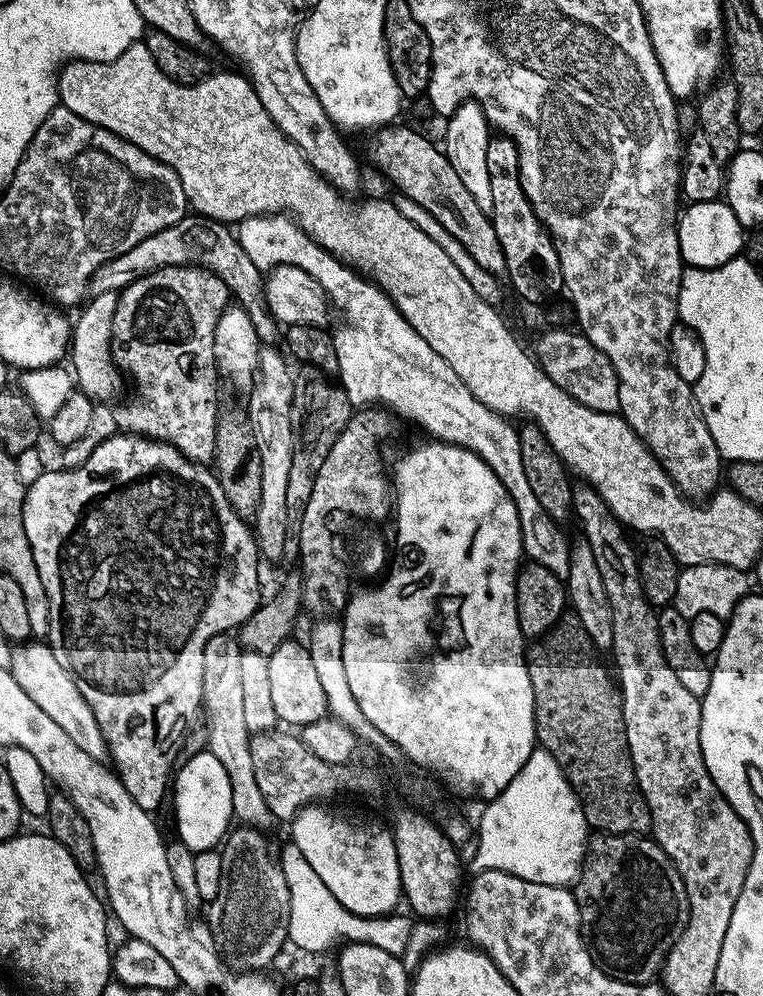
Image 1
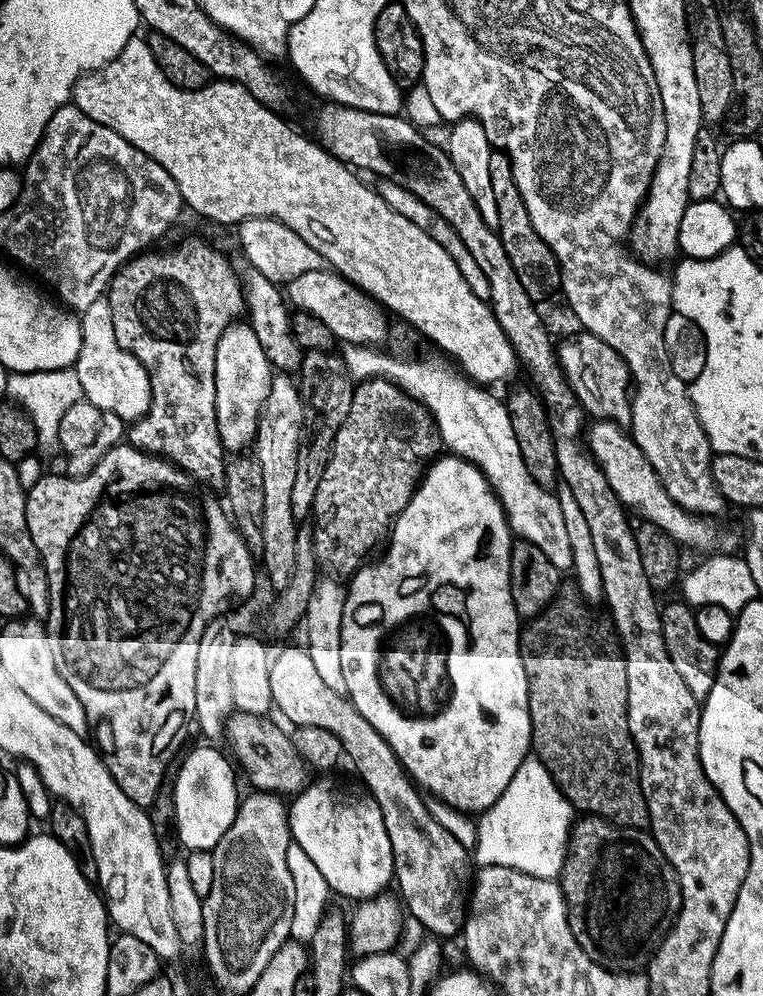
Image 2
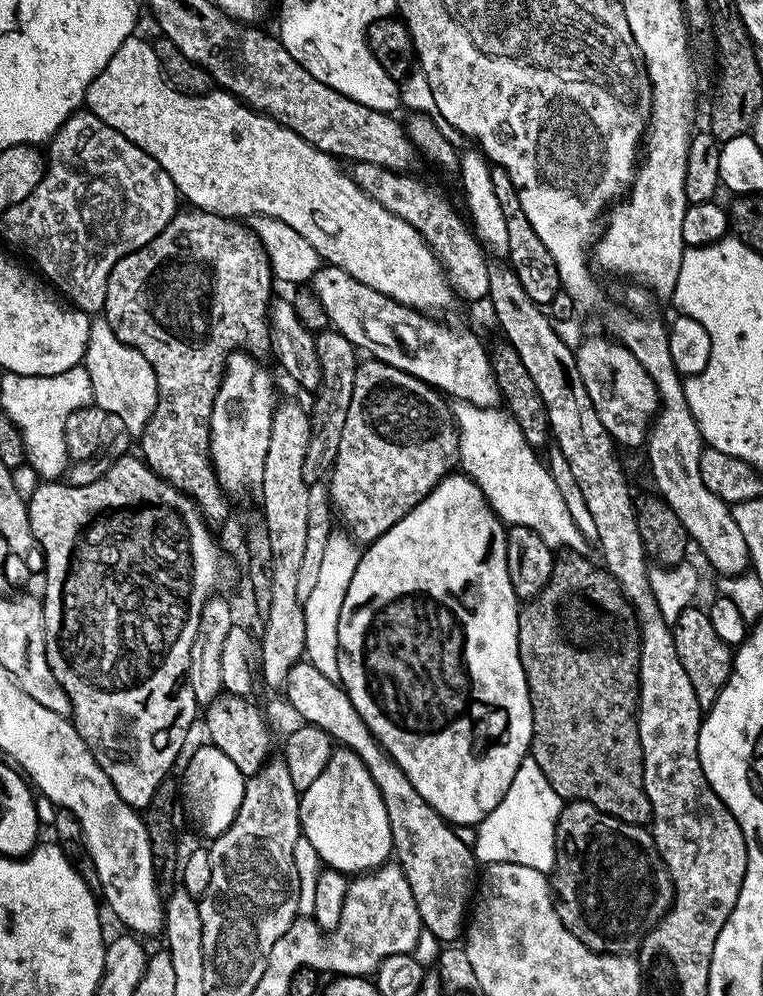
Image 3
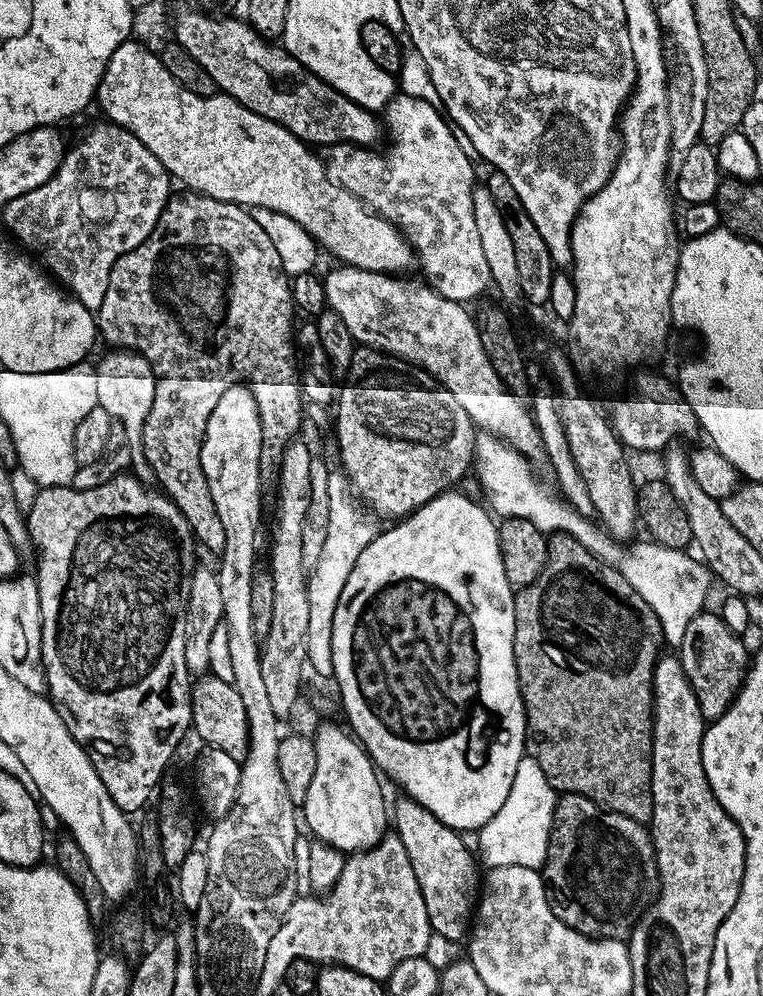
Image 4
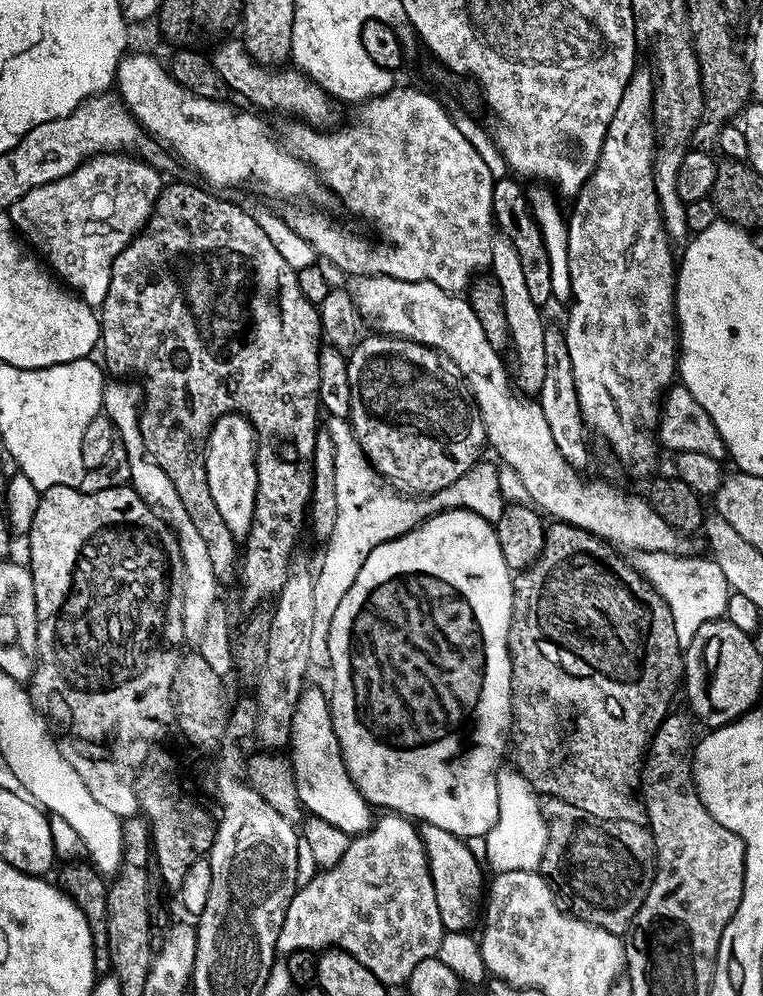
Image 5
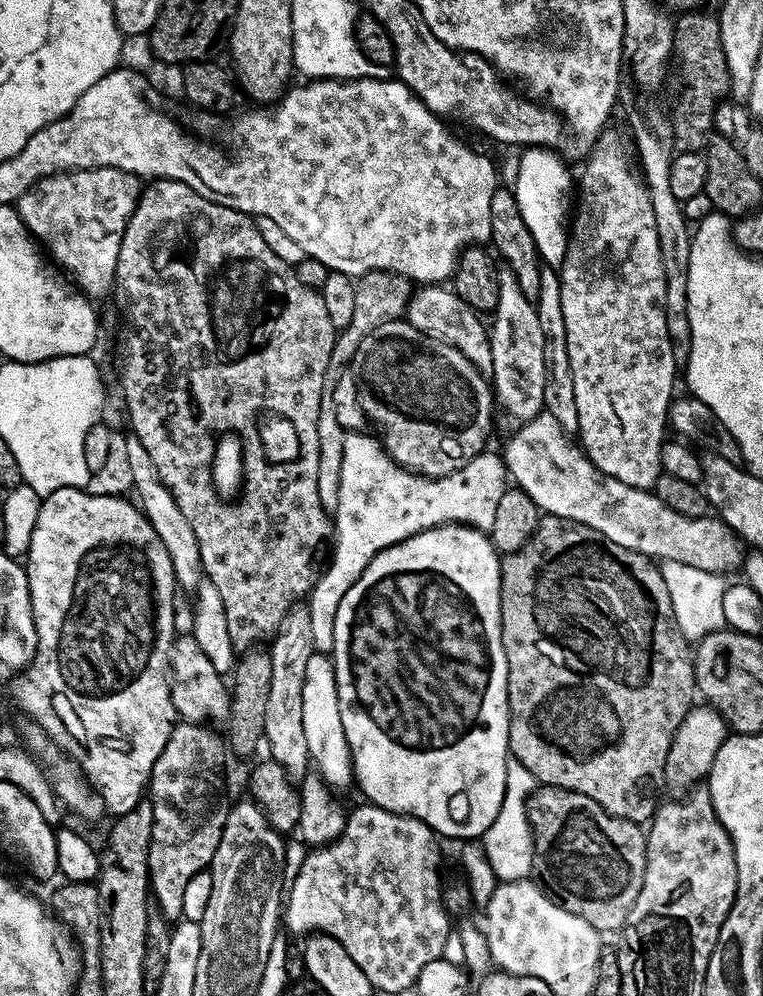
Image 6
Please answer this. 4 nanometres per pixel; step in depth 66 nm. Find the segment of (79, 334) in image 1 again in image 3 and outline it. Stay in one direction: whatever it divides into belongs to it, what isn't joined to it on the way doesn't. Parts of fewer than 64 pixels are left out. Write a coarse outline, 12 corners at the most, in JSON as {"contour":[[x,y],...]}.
{"contour":[[91,319],[92,399],[138,438],[158,402],[146,356]]}

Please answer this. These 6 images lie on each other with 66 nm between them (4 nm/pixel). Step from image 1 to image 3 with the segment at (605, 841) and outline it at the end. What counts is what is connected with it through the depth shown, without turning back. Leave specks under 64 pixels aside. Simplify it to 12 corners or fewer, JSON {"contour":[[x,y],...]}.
{"contour":[[585,800],[556,823],[556,913],[635,953],[674,895],[651,831]]}

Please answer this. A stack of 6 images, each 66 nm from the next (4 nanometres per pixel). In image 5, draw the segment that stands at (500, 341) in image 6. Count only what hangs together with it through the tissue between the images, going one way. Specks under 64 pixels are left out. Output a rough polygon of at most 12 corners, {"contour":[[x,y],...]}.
{"contour":[[492,237],[490,275],[502,286],[511,379],[539,395],[546,321],[526,290],[518,250]]}

